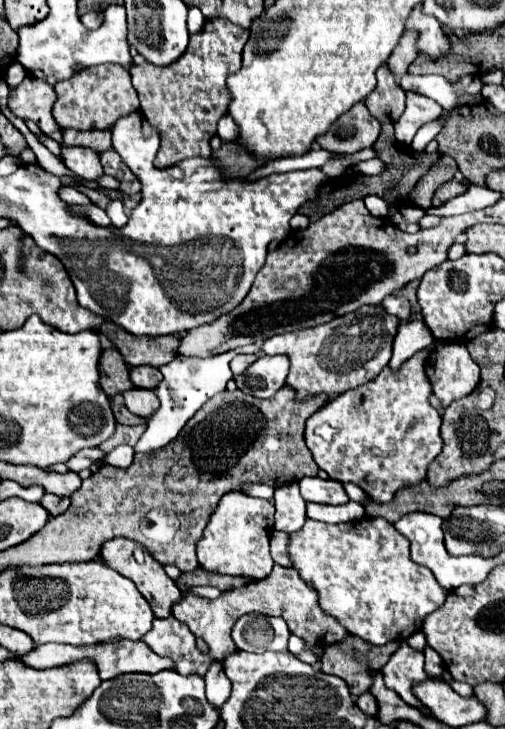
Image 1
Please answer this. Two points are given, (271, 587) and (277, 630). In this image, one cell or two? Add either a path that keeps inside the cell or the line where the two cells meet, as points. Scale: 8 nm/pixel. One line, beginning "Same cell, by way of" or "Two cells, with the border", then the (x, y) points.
Two cells, with the border (237, 649), (231, 633), (236, 622), (246, 614), (258, 613), (283, 618), (291, 634)

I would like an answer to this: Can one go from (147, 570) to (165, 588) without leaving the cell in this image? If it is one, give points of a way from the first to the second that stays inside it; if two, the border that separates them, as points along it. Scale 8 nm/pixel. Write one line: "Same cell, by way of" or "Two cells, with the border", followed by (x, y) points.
Same cell, by way of (155, 581)

